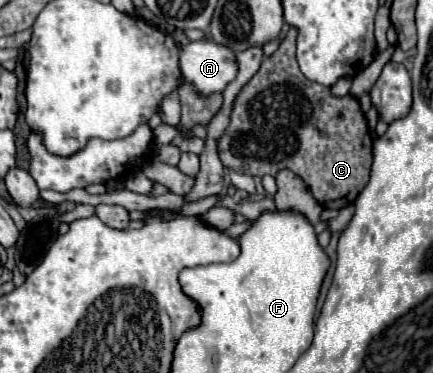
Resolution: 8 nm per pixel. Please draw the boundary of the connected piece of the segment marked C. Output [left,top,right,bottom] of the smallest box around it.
[219,27,373,211]

